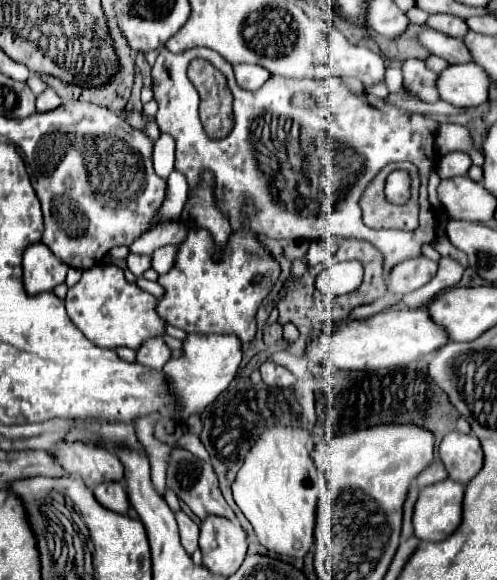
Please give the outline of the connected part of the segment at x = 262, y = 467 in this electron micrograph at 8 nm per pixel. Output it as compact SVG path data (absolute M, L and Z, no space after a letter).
M276 426L264 430L250 448L234 484L234 500L252 524L268 554L304 558L314 546L314 514L318 504L318 470L310 458L308 432Z

